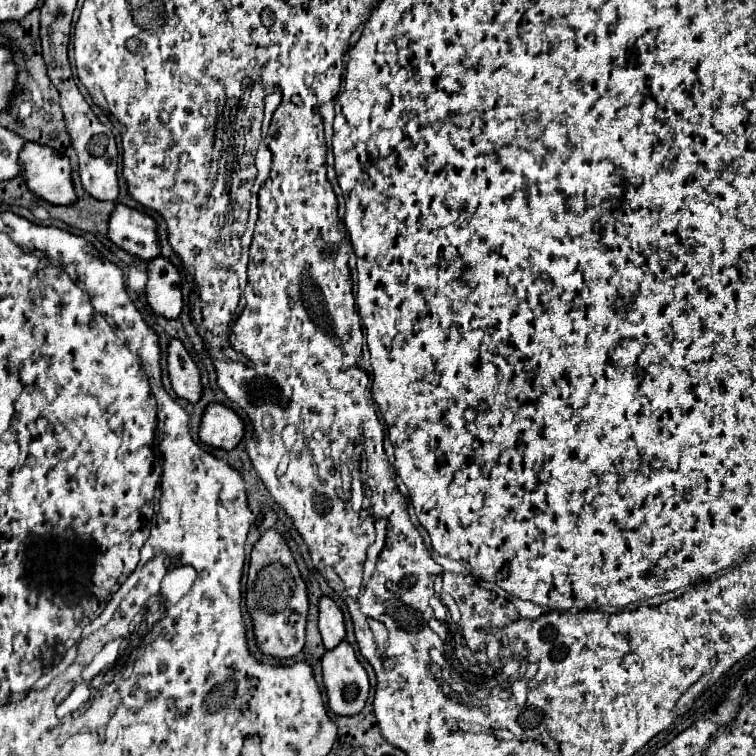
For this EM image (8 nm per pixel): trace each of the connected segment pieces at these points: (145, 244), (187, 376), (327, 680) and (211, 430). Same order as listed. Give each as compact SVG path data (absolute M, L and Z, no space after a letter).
M116 203L116 209L110 217L108 237L112 243L124 251L138 255L140 259L156 259L160 255L158 243L158 225L156 221L136 209L130 209L122 203Z
M174 339L168 347L168 373L174 391L178 397L188 399L190 403L200 401L202 397L202 381L200 381L200 369L184 349L182 341Z
M348 641L326 651L322 657L322 671L330 709L336 715L358 715L368 701L370 683Z
M208 405L202 427L200 427L200 441L218 449L232 451L244 437L244 421L242 417L224 405Z

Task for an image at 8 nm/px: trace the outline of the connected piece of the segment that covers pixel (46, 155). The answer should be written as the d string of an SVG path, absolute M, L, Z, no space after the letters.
M26 143L20 153L24 179L28 187L52 205L76 203L76 189L72 183L70 159L52 147Z

